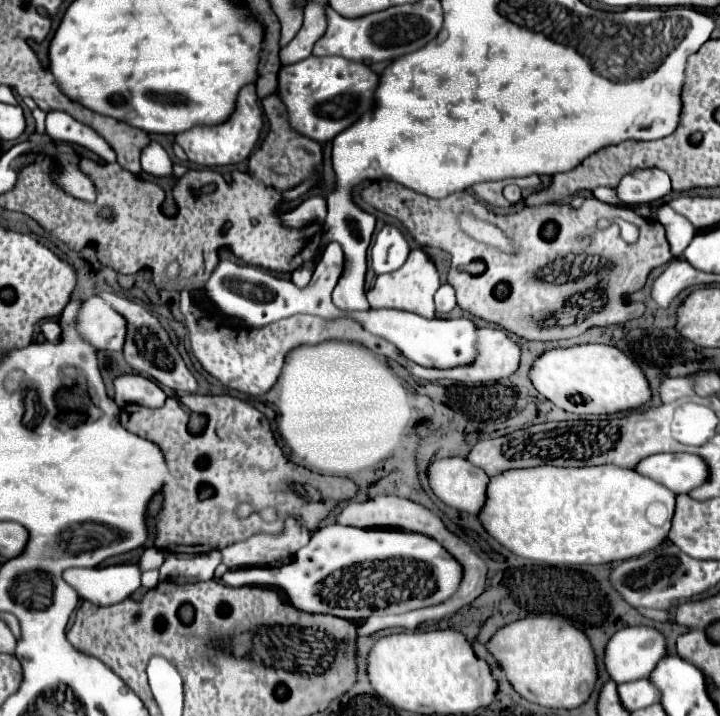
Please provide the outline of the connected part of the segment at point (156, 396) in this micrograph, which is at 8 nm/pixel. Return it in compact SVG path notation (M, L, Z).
M119 375L113 379L115 385L115 403L137 403L145 407L161 407L167 399L165 391L151 379L143 375Z

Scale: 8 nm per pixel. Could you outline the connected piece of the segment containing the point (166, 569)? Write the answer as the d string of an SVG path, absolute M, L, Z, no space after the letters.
M169 553L165 563L159 567L159 581L173 581L177 585L183 583L197 583L213 579L215 567L221 563L221 553Z

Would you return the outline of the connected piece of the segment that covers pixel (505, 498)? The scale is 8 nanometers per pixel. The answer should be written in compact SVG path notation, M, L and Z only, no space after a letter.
M599 465L599 467L531 467L531 469L511 469L497 477L491 477L487 487L487 503L479 513L483 527L511 553L537 559L547 565L601 565L637 557L649 549L661 545L669 535L669 525L653 527L645 519L645 509L653 501L667 505L669 515L673 517L675 493L665 485L637 473L635 469L621 469L617 465Z

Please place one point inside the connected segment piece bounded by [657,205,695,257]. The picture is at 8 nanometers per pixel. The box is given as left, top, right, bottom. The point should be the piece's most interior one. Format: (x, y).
(679, 230)

